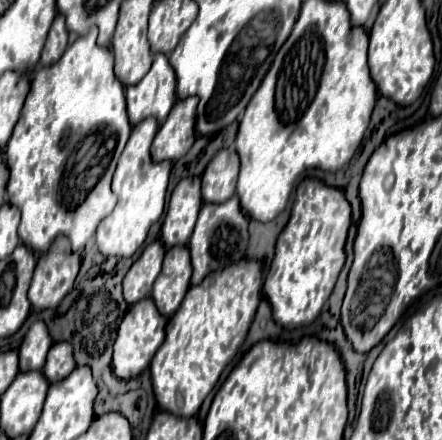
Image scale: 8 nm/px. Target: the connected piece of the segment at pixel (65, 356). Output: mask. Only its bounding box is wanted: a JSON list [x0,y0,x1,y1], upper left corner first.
[42,342,74,382]

